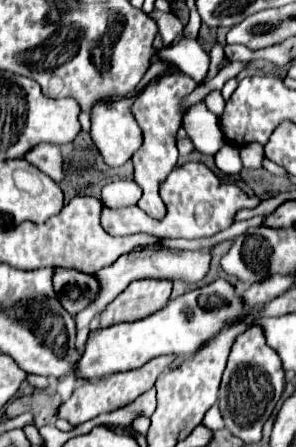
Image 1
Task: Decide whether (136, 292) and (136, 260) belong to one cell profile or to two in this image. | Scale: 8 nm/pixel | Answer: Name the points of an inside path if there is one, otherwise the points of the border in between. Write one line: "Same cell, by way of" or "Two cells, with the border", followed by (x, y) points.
Two cells, with the border (98, 317), (119, 293), (122, 293), (136, 280), (166, 279), (172, 282)

